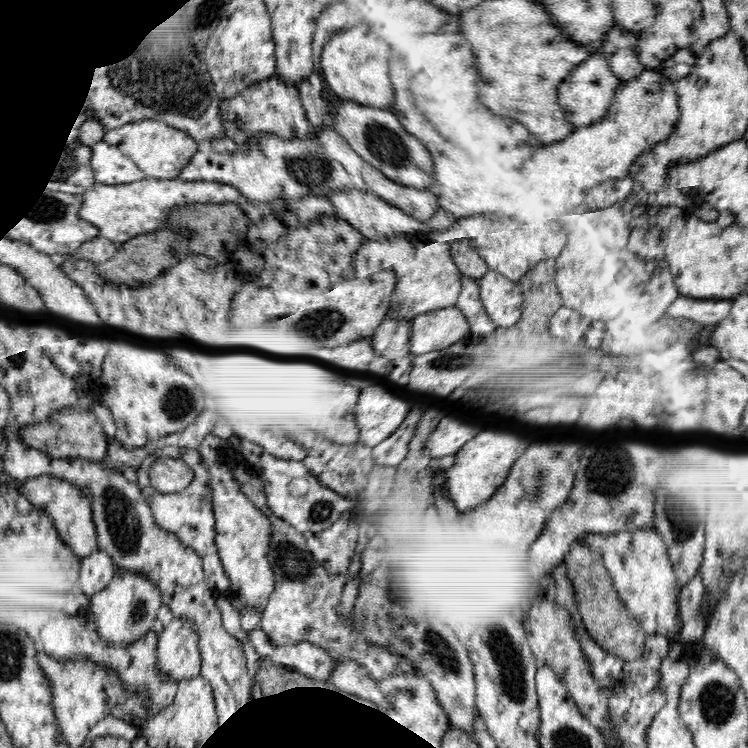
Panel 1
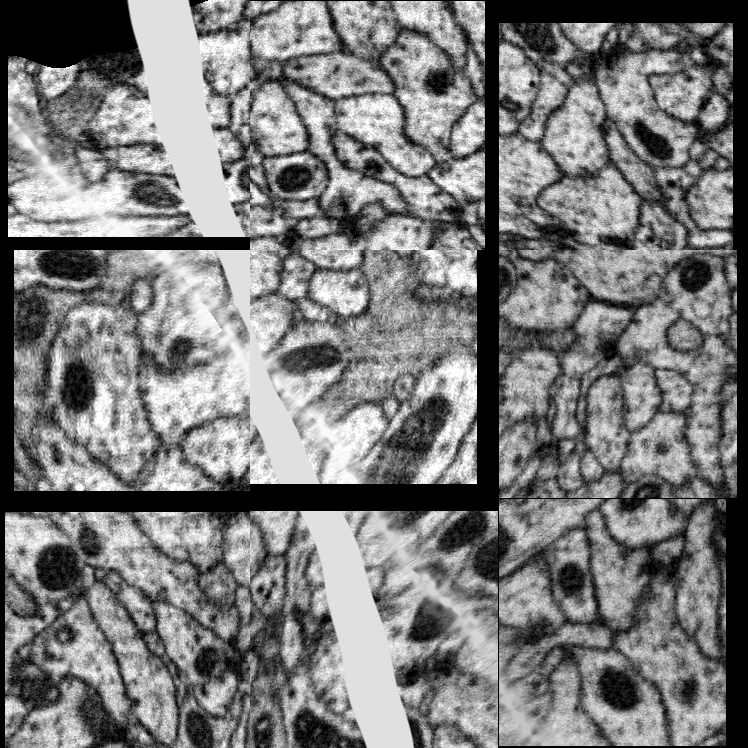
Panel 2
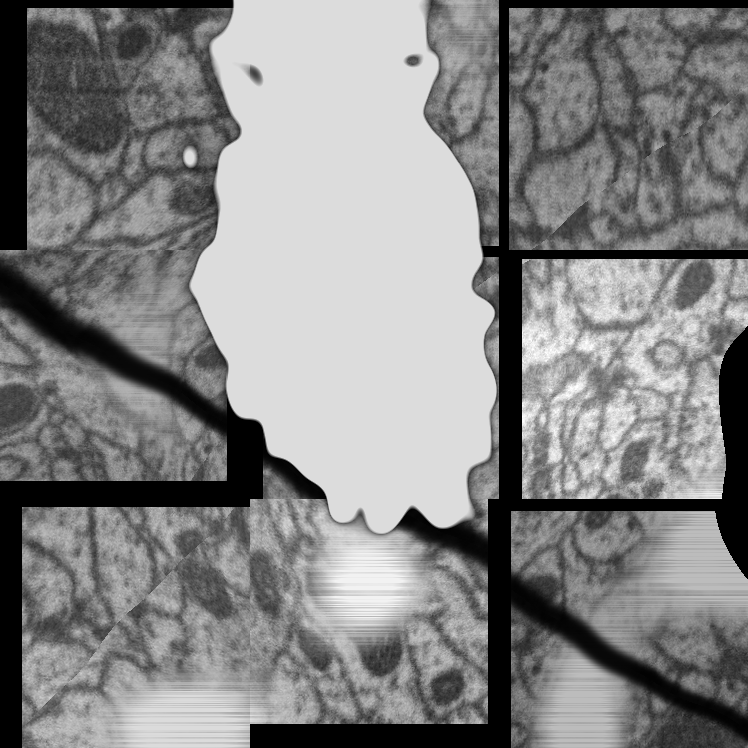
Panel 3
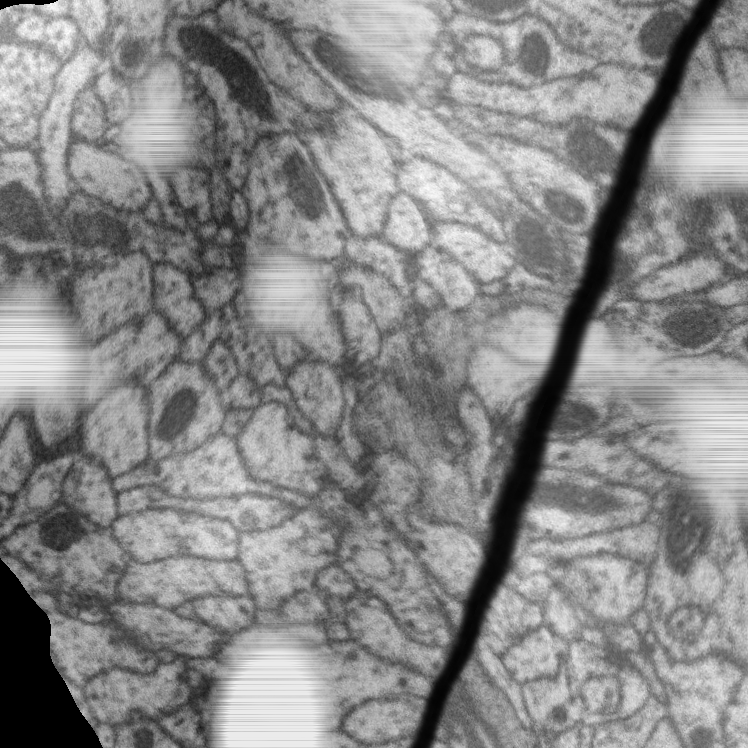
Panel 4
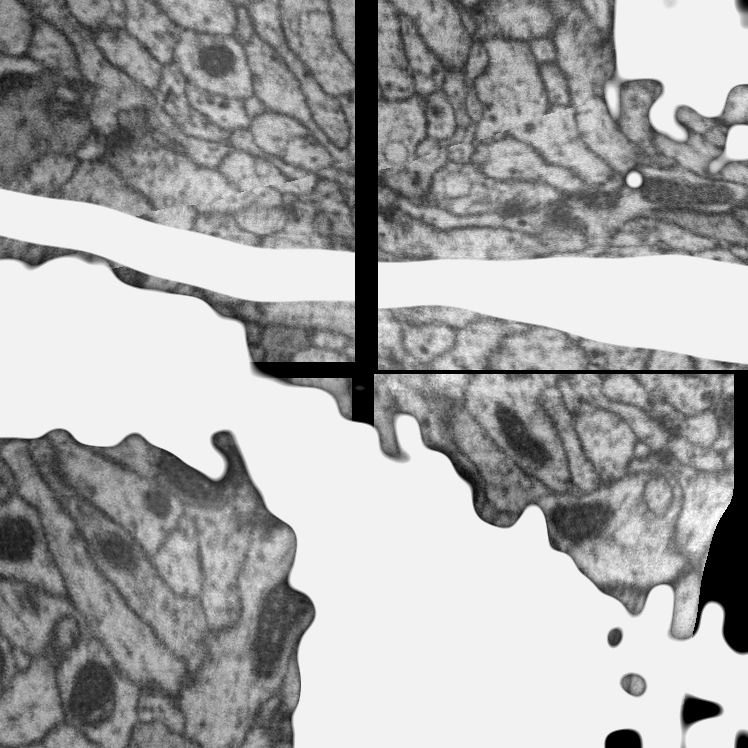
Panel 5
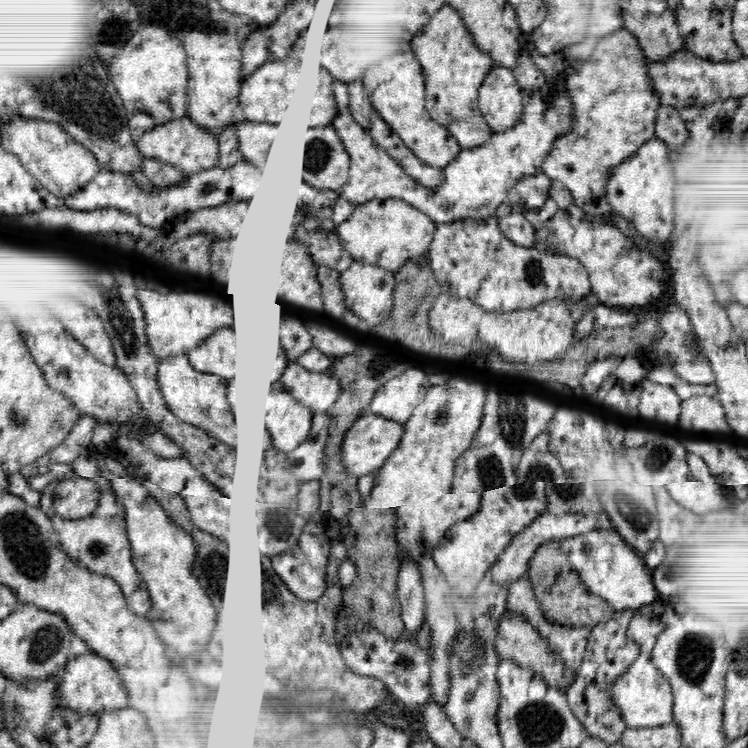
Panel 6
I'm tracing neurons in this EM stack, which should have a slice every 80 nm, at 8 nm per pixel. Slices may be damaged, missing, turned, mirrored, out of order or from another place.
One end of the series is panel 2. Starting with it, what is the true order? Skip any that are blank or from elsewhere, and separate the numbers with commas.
2, 3, 1, 6, 4, 5

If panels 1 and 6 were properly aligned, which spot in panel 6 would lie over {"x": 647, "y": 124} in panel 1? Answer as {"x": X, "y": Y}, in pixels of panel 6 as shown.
{"x": 555, "y": 122}

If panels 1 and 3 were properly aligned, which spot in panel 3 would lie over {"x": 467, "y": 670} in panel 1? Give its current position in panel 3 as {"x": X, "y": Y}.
{"x": 337, "y": 655}

